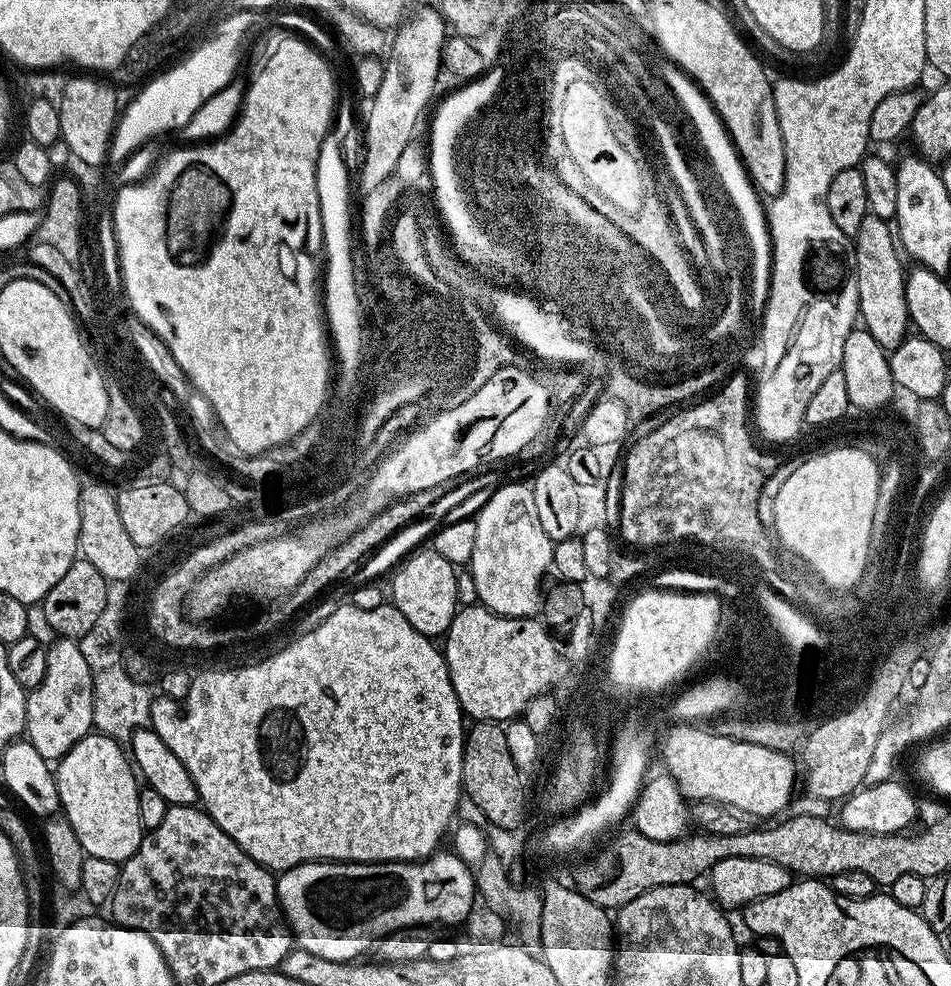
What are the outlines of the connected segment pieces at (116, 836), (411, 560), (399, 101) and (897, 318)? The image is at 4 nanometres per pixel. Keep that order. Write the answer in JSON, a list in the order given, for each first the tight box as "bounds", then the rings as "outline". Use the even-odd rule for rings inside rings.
[{"bounds":[54,734,142,862],"outline":[[[89,734],[66,753],[55,765],[54,775],[62,815],[73,827],[78,842],[84,847],[87,855],[94,858],[110,858],[117,862],[129,860],[138,850],[142,839],[142,827],[139,818],[139,794],[141,789],[137,787],[135,776],[132,773],[133,761],[129,753],[122,749],[121,741],[112,736],[101,734]]]},{"bounds":[390,546,458,638],"outline":[[[431,546],[424,547],[421,552],[413,551],[391,573],[390,600],[406,618],[406,622],[410,622],[410,626],[414,626],[414,630],[418,630],[418,634],[429,638],[440,638],[447,633],[450,622],[456,617],[458,611],[456,602],[457,569],[446,558],[442,558],[440,554],[436,553]]]},{"bounds":[360,6,447,193],"outline":[[[431,6],[422,11],[413,23],[405,21],[394,34],[397,35],[384,62],[382,84],[369,103],[366,152],[360,172],[361,189],[365,193],[395,175],[402,151],[413,141],[414,130],[424,110],[433,103],[438,74],[442,71],[447,32],[445,19],[438,9]]]},{"bounds":[852,214,910,350],"outline":[[[871,214],[862,218],[862,227],[852,245],[852,261],[856,267],[860,303],[859,319],[865,330],[874,338],[874,342],[878,342],[886,350],[895,350],[910,332],[904,285],[906,267],[904,268],[903,262],[900,261],[900,256],[902,257],[902,252],[898,247],[893,225]]]}]

